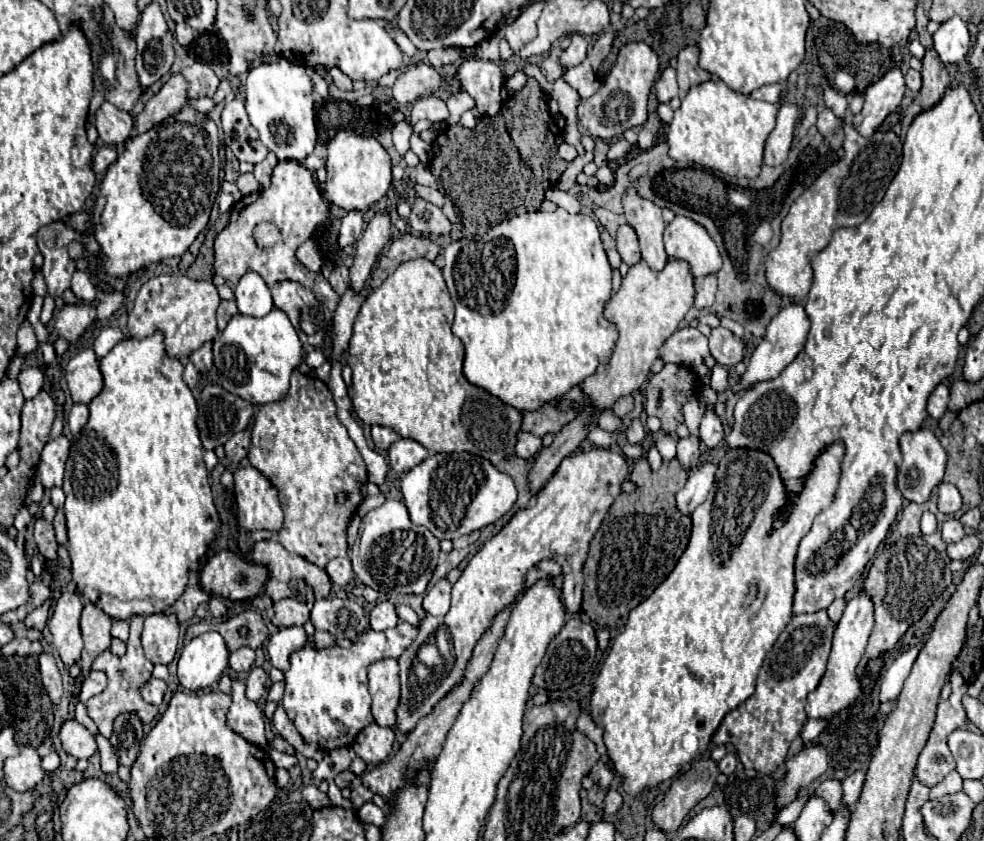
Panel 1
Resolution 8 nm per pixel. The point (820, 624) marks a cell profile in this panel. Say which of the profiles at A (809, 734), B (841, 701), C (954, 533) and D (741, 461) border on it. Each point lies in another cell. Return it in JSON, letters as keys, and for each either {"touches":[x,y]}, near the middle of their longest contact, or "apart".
{"A":{"touches":[801,728]},"B":{"touches":[823,673]},"C":"apart","D":{"touches":[756,677]}}

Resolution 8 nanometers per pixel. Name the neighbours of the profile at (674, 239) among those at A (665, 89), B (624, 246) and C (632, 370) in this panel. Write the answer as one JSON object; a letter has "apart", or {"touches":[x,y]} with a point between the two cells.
{"A":"apart","B":"apart","C":{"touches":[688,266]}}

